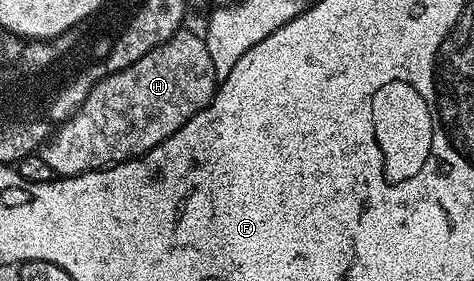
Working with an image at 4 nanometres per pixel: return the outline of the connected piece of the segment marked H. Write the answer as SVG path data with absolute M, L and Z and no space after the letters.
M179 31L172 39L168 39L160 47L148 51L136 63L119 73L110 73L106 77L93 82L94 89L86 96L80 108L62 121L59 129L53 130L52 136L40 150L41 164L52 167L59 177L75 177L81 173L91 173L97 169L106 169L117 165L120 161L130 161L133 157L142 157L152 147L164 143L192 115L196 115L214 98L214 90L220 80L214 74L212 58L208 55L208 47L201 36L194 33Z

